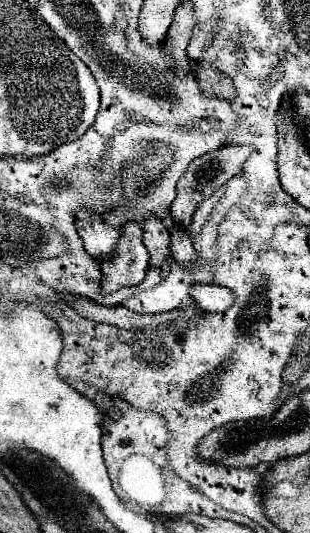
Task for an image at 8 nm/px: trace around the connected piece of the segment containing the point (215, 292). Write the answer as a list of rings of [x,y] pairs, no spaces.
[[[196,284],[190,290],[194,302],[206,312],[224,312],[234,304],[234,292],[216,284]]]

